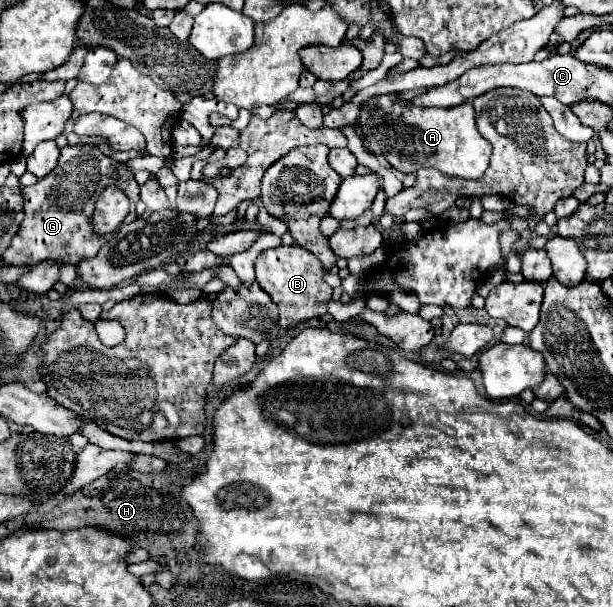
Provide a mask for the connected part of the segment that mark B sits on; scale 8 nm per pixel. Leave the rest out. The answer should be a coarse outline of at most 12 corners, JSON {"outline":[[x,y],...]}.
{"outline":[[299,245],[265,249],[257,283],[289,329],[327,313],[333,289]]}

